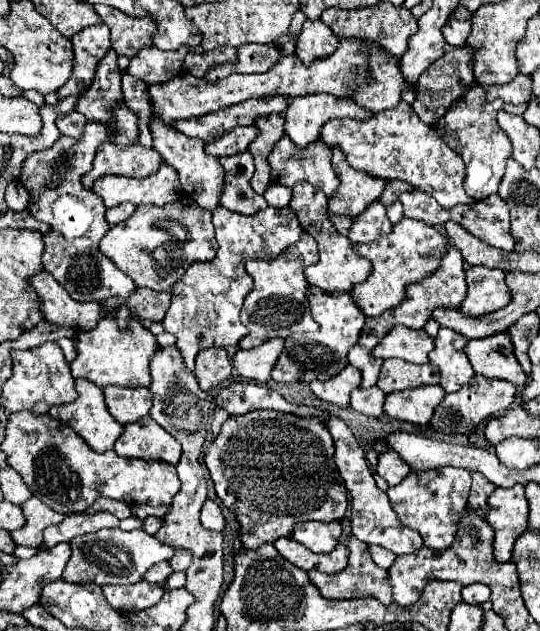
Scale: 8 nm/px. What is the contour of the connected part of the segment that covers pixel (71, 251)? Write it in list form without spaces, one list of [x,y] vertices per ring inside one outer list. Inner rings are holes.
[[[87,122],[85,134],[81,140],[61,136],[51,148],[29,154],[23,162],[23,172],[19,178],[19,184],[23,184],[31,192],[29,210],[33,214],[33,218],[39,222],[49,222],[49,226],[51,226],[49,234],[43,234],[43,242],[45,242],[43,270],[49,272],[77,302],[103,302],[107,298],[129,298],[135,292],[133,280],[129,280],[129,276],[125,276],[107,256],[101,256],[97,244],[105,236],[105,232],[109,230],[109,224],[105,220],[107,208],[101,204],[101,198],[97,194],[93,194],[91,190],[87,190],[81,184],[81,176],[85,172],[89,172],[99,144],[105,142],[107,138],[109,136],[107,136],[105,124]]]

